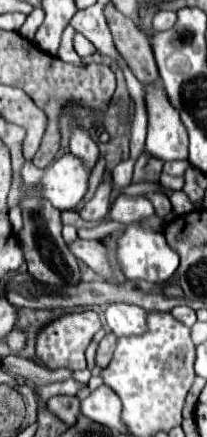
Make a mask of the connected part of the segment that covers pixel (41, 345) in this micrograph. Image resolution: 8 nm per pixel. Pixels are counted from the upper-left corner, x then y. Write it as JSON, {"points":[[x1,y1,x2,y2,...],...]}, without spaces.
{"points":[[78,312,78,314,68,314,50,326,42,328,38,338,36,338,36,354,42,358,42,362,56,370,56,368,70,368,70,370,84,370,86,368,86,358,84,352,92,340,92,336,102,328,102,322,96,312]]}

